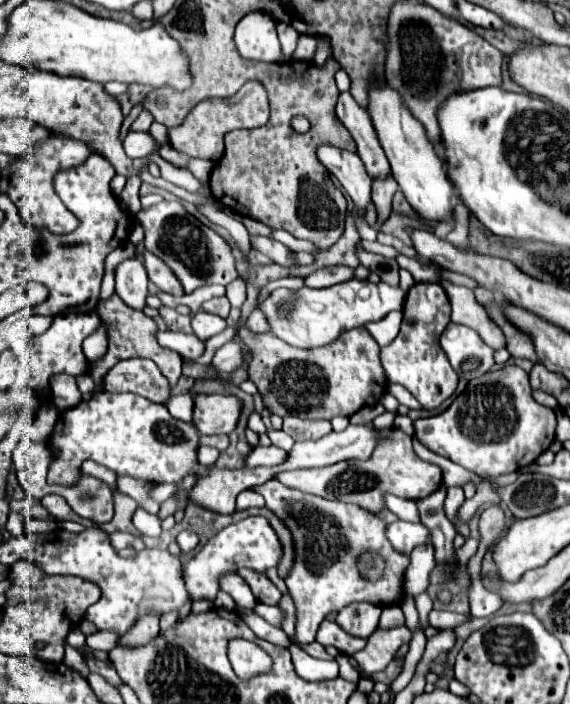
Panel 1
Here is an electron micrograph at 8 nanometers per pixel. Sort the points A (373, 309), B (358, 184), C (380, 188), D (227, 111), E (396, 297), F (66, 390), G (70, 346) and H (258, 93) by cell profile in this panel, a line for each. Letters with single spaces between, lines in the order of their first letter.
A E
B
C
D H
F
G

